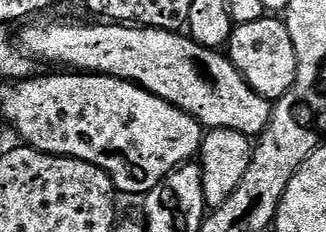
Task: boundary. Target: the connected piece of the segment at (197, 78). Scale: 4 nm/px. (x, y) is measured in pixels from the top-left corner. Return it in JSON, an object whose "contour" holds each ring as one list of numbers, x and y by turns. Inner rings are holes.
{"contour":[[88,22,28,26,18,34,18,42,23,53,37,63,53,62,56,68,85,74,108,74,133,82,174,104,196,119,201,127,242,132,251,139,268,127,273,103,250,88,227,53,208,50,174,30,150,30,131,24,96,25,100,26,91,26]]}

